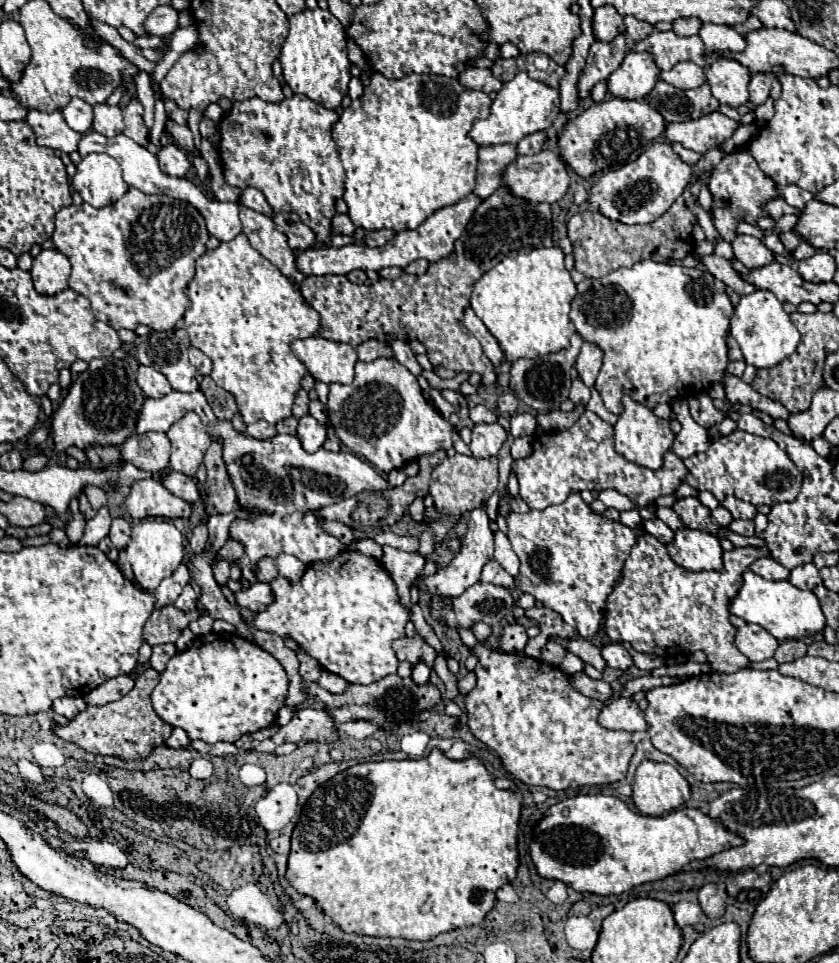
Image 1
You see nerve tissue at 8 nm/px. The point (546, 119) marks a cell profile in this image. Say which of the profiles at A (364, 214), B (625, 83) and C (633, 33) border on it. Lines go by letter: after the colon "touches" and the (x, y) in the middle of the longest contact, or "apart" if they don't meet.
A: touches (473, 124)
B: apart
C: apart

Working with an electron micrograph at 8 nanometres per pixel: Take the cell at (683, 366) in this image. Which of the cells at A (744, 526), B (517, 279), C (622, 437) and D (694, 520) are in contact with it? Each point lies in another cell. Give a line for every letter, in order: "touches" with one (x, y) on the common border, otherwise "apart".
A: apart
B: touches (570, 310)
C: touches (634, 400)
D: apart

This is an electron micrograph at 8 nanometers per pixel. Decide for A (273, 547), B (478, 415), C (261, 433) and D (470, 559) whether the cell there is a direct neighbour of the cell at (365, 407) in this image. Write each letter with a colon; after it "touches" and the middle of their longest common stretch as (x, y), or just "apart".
A: touches (365, 459)
B: apart
C: apart
D: apart

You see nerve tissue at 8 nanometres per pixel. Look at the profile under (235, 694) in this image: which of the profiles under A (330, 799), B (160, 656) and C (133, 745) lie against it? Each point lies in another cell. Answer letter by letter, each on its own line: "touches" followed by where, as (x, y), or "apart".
A: apart
B: touches (167, 661)
C: touches (153, 706)

